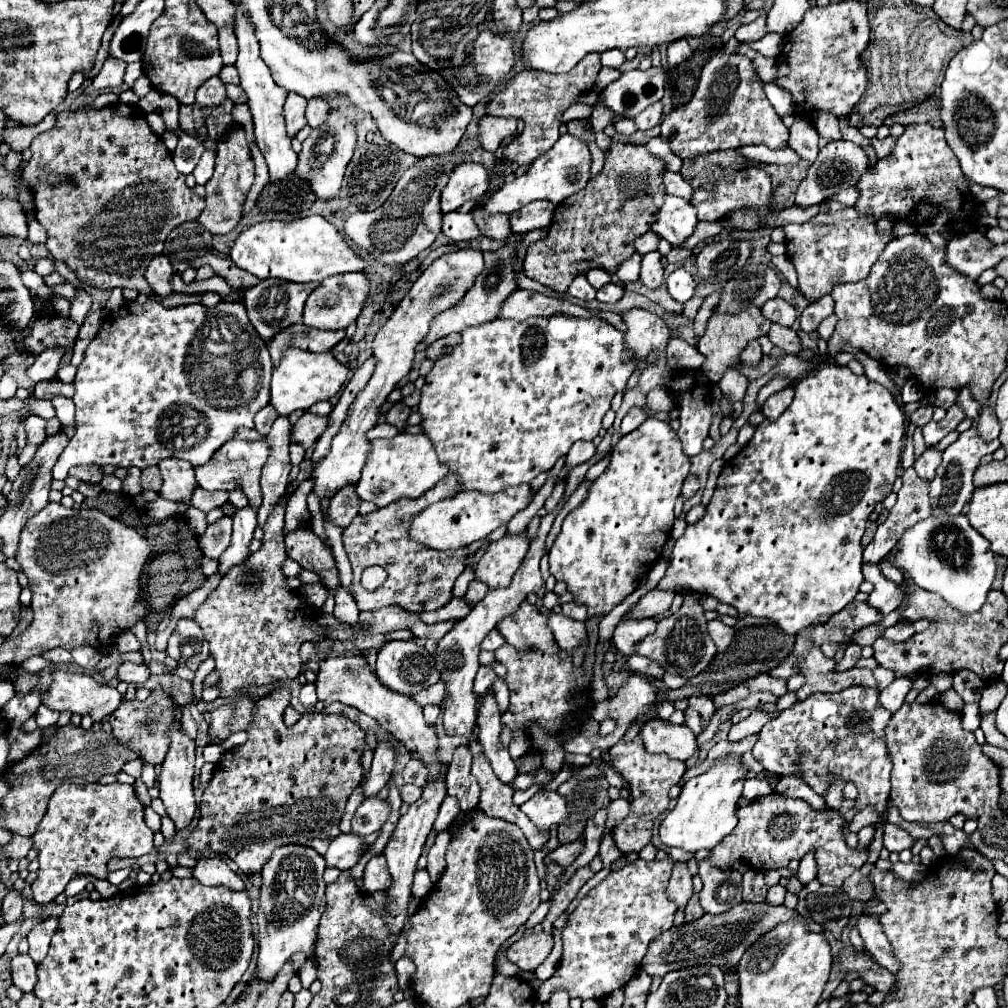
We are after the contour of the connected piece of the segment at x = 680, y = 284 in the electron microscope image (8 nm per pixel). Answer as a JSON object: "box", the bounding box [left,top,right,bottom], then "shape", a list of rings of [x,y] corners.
{"box":[667,267,699,303],"shape":[[[685,267],[675,269],[675,271],[667,277],[667,289],[669,289],[671,297],[677,299],[677,301],[681,301],[681,303],[689,301],[689,299],[695,295],[697,285],[699,285],[699,281],[697,281]]]}

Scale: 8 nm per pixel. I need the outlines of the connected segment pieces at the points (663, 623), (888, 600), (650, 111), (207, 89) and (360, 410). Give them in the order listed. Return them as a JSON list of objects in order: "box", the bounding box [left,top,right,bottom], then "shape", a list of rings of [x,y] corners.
[{"box":[637,595,717,677],"shape":[[[685,595],[683,607],[677,613],[661,619],[657,623],[657,631],[645,637],[637,645],[637,653],[657,661],[667,673],[673,673],[673,675],[695,677],[703,673],[711,665],[713,657],[717,655],[717,649],[715,649],[713,639],[707,633],[707,619],[705,619],[705,611],[699,605],[699,601],[693,599],[691,595]]]},{"box":[863,563,903,615],"shape":[[[863,563],[863,575],[867,581],[871,581],[875,585],[875,589],[869,593],[867,605],[877,609],[881,615],[887,615],[900,606],[903,599],[900,585],[889,581],[877,565]]]},{"box":[635,103,663,131],"shape":[[[655,103],[655,105],[649,105],[639,117],[635,117],[635,123],[639,129],[647,131],[647,129],[653,129],[663,117],[663,105],[661,103]]]},{"box":[197,77,227,107],"shape":[[[211,77],[211,81],[203,83],[197,91],[197,103],[201,107],[217,107],[227,99],[225,83],[219,77]]]},{"box":[313,247,483,499],"shape":[[[463,247],[459,251],[449,251],[437,257],[415,281],[411,291],[405,299],[395,307],[391,319],[377,331],[373,339],[373,357],[375,357],[375,371],[363,389],[355,397],[349,407],[347,419],[343,421],[339,433],[331,441],[331,451],[315,465],[313,469],[313,493],[319,499],[331,499],[339,489],[347,485],[357,485],[361,479],[361,469],[369,457],[371,441],[367,441],[365,433],[377,425],[379,407],[387,401],[389,393],[397,387],[397,383],[411,371],[415,347],[425,341],[431,321],[451,305],[463,299],[463,293],[475,283],[475,277],[483,271],[483,253],[473,247]]]}]

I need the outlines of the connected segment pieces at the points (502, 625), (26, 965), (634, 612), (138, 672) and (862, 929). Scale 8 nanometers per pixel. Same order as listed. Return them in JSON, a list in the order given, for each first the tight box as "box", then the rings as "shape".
[{"box":[497,601,559,653],"shape":[[[523,601],[519,609],[497,623],[497,631],[515,649],[541,649],[545,653],[559,653],[555,641],[551,641],[551,629],[547,629],[547,617],[537,611],[529,601]]]},{"box":[11,955,37,993],"shape":[[[17,955],[11,959],[11,975],[13,975],[13,985],[23,989],[23,993],[33,991],[37,983],[37,965],[29,955]]]},{"box":[625,589,675,619],"shape":[[[653,589],[653,591],[649,591],[631,611],[629,611],[629,615],[625,615],[625,617],[629,617],[629,619],[643,619],[643,617],[657,617],[657,615],[661,615],[661,613],[665,613],[665,611],[669,611],[669,607],[671,607],[671,603],[673,603],[673,597],[675,597],[675,591],[661,591],[661,589]]]},{"box":[117,663,149,685],"shape":[[[123,663],[117,677],[121,681],[127,681],[127,683],[137,683],[137,685],[143,685],[147,679],[149,679],[149,667],[145,663]]]},{"box":[857,915,901,975],"shape":[[[861,915],[859,917],[859,925],[857,925],[859,933],[861,933],[861,939],[865,943],[865,949],[871,953],[871,957],[875,957],[875,961],[885,967],[887,971],[891,971],[893,975],[899,973],[901,965],[899,961],[895,959],[893,955],[893,947],[891,943],[887,941],[887,937],[883,935],[881,931],[881,925],[879,925],[879,917],[867,917],[867,915]]]}]

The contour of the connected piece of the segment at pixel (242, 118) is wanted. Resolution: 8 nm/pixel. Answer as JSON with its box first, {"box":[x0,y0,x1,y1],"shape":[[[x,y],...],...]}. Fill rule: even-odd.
{"box":[231,103,255,144],"shape":[[[247,103],[235,104],[231,115],[235,123],[244,127],[247,142],[249,144],[255,142],[254,124]]]}

